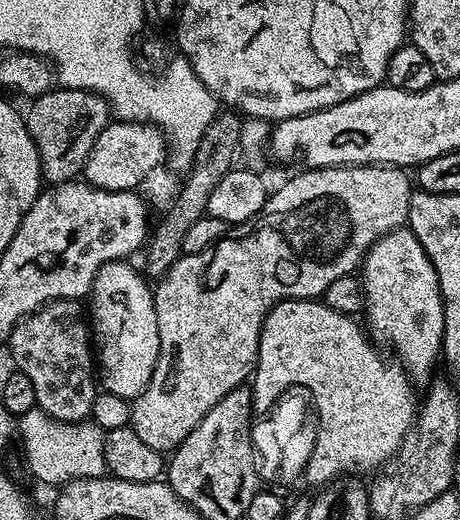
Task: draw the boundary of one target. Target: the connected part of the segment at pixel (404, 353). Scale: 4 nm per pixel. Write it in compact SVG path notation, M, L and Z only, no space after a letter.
M407 229L383 235L364 257L362 282L365 302L362 315L368 318L369 336L380 345L392 343L395 358L413 380L427 380L444 346L444 302L438 273L434 273L434 265L426 257L426 249L422 249L418 237Z

